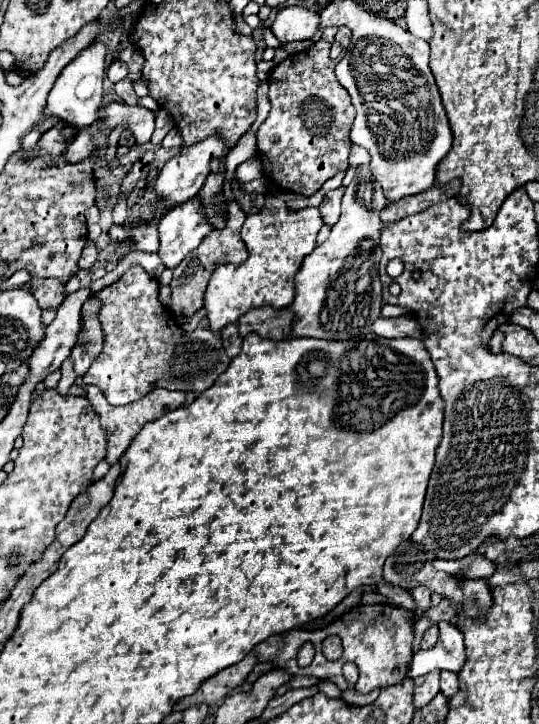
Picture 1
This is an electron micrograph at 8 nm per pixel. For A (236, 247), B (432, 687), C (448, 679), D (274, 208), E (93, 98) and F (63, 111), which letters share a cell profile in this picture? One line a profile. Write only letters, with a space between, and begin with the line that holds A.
A
B
C
D
E F

